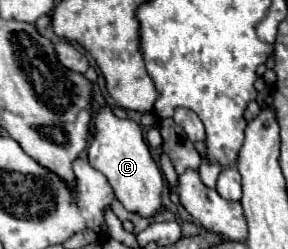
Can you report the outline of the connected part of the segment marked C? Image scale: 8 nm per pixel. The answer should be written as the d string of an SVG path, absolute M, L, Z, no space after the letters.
M102 108L96 116L94 128L96 130L88 146L90 166L100 170L108 178L116 198L124 204L124 208L128 208L128 212L136 212L144 218L156 216L156 212L160 212L162 208L164 178L150 156L150 150L142 138L140 126L134 120L116 118L110 108Z

